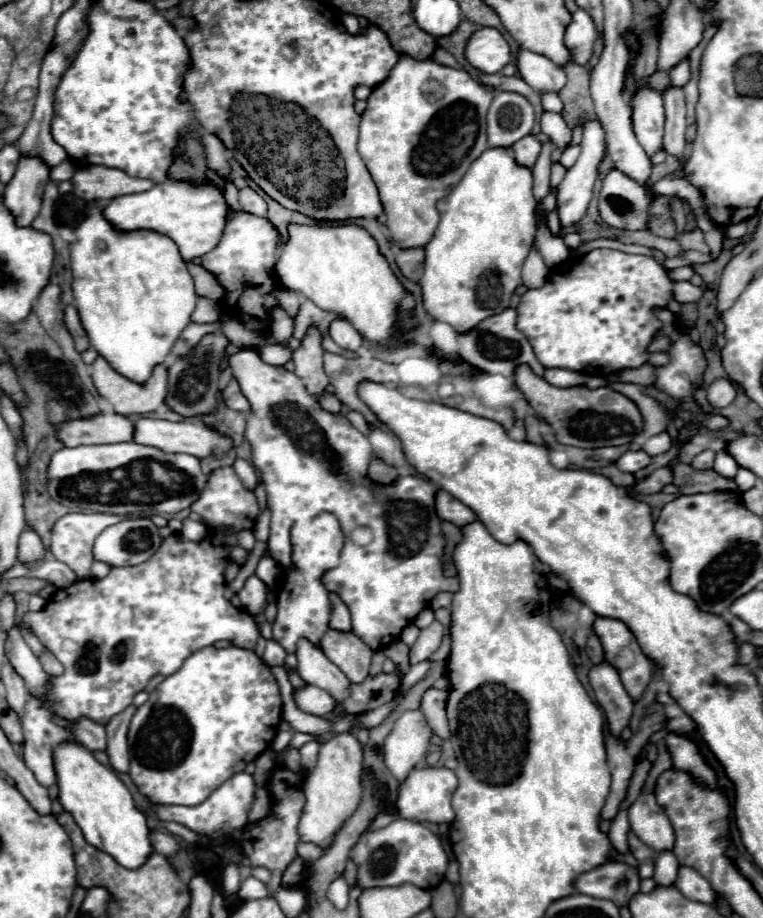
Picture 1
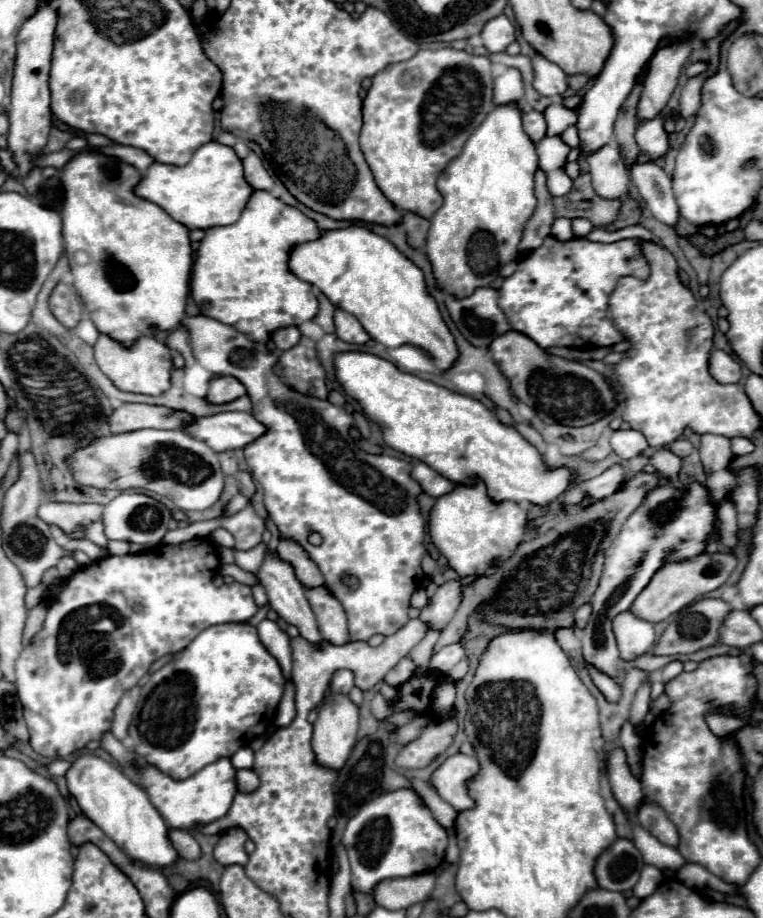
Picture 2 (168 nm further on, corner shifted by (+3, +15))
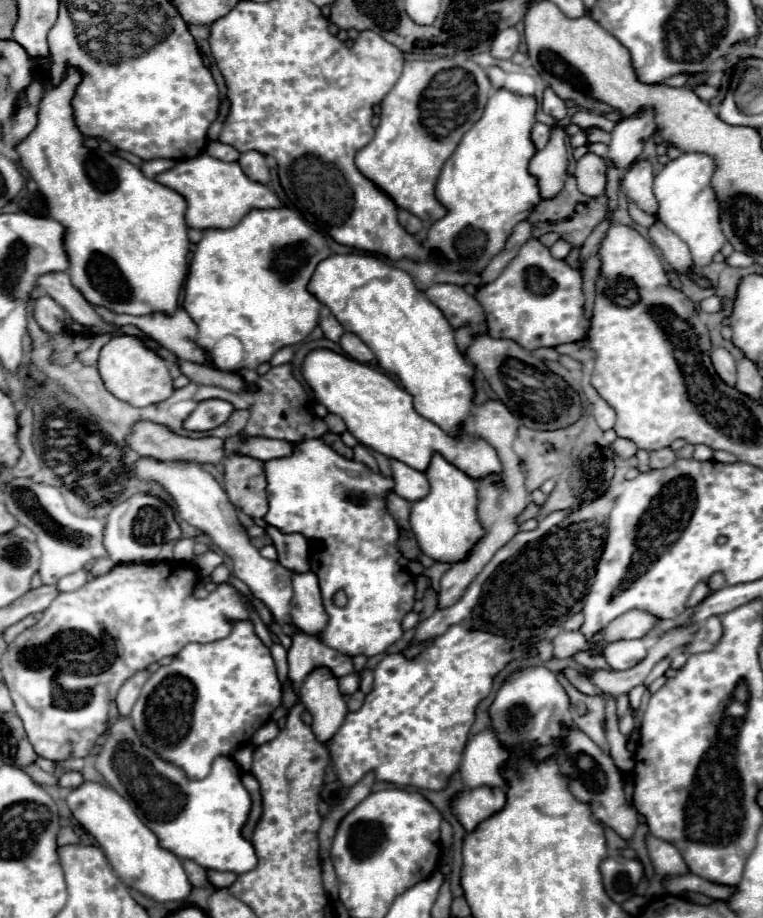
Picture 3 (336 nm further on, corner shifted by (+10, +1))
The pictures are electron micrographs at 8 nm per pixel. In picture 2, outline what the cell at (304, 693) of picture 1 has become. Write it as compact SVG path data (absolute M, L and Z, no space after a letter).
M341 669L341 671L337 671L335 675L333 675L333 681L331 681L331 685L333 685L333 691L335 693L349 693L351 691L351 687L353 687L353 673L349 671L349 669Z

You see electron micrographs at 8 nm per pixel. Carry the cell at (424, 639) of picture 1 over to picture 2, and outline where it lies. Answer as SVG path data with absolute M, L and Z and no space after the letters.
M459 577L459 579L453 579L453 581L447 581L443 583L435 595L429 599L429 603L421 609L421 615L419 619L421 621L429 621L429 627L431 629L437 629L441 631L453 617L453 613L457 611L461 599L463 599L463 593L461 593L461 587L465 585L471 585L475 581L475 577Z

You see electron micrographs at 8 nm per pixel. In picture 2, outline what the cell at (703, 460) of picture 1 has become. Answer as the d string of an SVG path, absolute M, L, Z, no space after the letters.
M677 439L677 441L673 441L673 443L669 445L669 449L671 449L675 455L679 455L679 457L687 457L687 455L693 451L693 445L691 445L687 439Z

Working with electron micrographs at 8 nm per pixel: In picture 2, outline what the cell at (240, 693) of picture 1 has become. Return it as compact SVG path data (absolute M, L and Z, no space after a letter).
M223 623L223 625L213 625L213 627L207 627L205 631L201 631L183 651L175 653L175 657L165 663L159 671L155 671L149 681L141 687L141 699L139 699L139 705L133 713L133 721L129 725L129 737L133 739L133 749L139 757L143 757L145 761L149 761L151 765L157 765L159 769L165 769L165 773L169 773L171 777L177 777L177 779L187 779L191 777L193 773L201 771L205 765L221 759L221 757L231 757L239 747L245 747L249 745L257 735L265 733L267 727L273 723L273 717L277 713L277 705L281 701L281 695L283 695L283 687L285 687L285 677L283 677L283 671L277 663L277 659L265 649L265 645L261 643L259 635L257 635L257 629L249 623Z

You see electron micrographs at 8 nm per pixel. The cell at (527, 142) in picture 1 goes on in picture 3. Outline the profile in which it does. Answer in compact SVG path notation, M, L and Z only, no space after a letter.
M534 123L530 139L532 139L532 143L534 143L536 149L542 149L542 147L546 145L548 135L550 135L550 127L548 127L548 125L544 125L544 123Z

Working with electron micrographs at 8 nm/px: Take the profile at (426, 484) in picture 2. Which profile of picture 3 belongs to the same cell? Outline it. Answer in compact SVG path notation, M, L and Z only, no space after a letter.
M390 461L392 467L392 479L394 479L394 493L408 501L418 501L424 499L430 493L430 483L426 483L426 475L400 463L400 461Z

